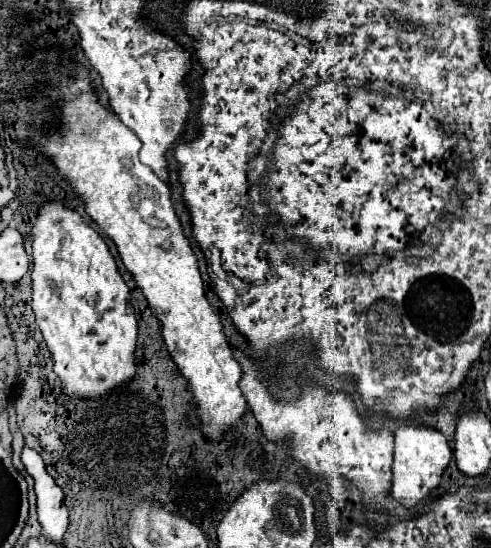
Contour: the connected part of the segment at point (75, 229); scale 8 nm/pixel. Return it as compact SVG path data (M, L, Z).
M48 202L42 206L36 226L32 228L32 308L36 324L44 336L54 362L52 370L62 382L66 396L78 396L84 400L100 400L116 386L124 386L136 378L136 336L138 322L130 304L130 290L116 268L106 242L96 230L92 230L78 212L64 208L60 202Z

